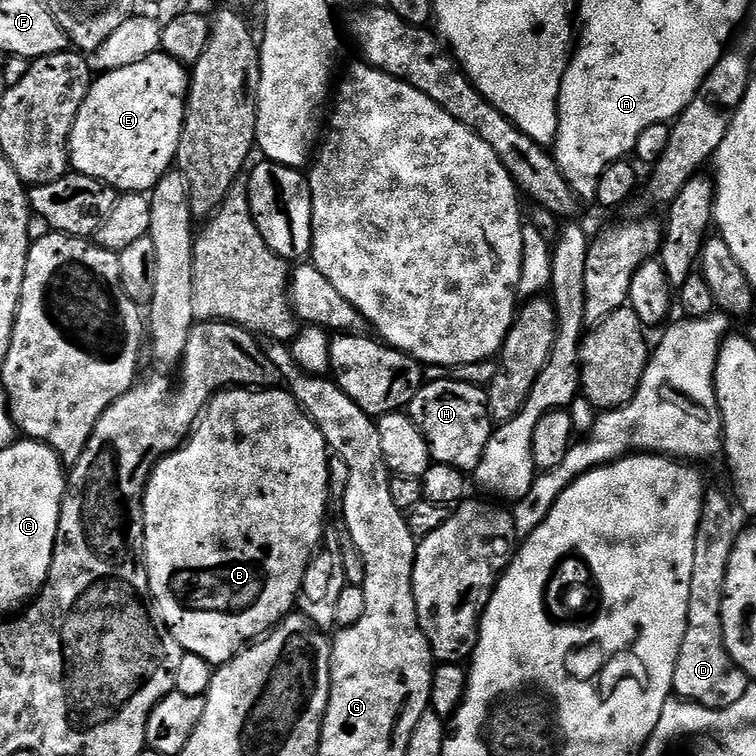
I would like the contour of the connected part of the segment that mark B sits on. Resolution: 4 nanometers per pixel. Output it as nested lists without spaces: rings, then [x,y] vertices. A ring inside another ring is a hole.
[[[233,386],[216,393],[204,409],[192,435],[169,456],[163,456],[152,470],[152,476],[144,485],[144,567],[148,569],[148,585],[152,591],[152,603],[157,617],[185,652],[198,654],[214,666],[227,664],[237,652],[261,639],[272,631],[285,616],[296,608],[302,578],[308,563],[321,547],[326,531],[324,515],[330,511],[328,502],[328,457],[330,449],[322,430],[314,426],[310,417],[300,409],[300,404],[287,390],[253,390]]]

